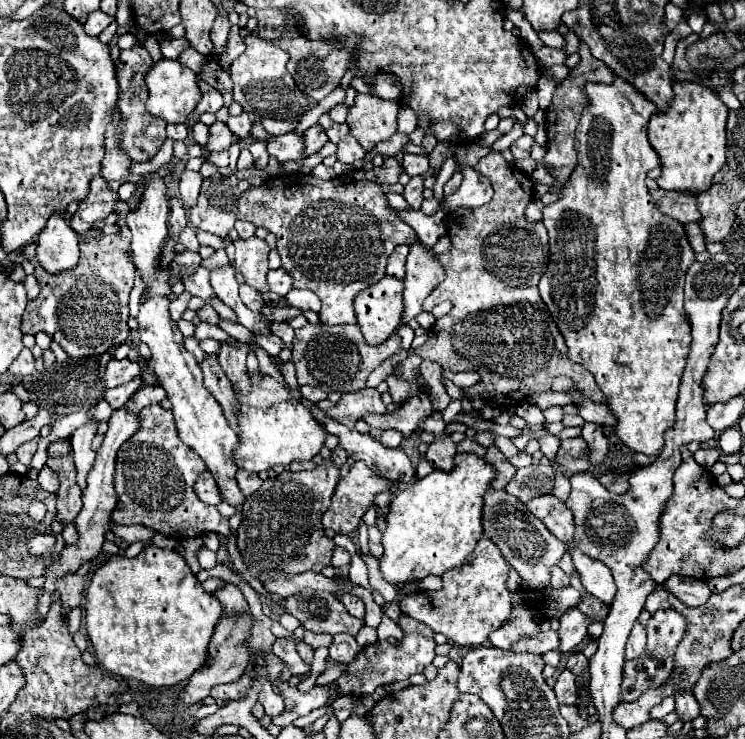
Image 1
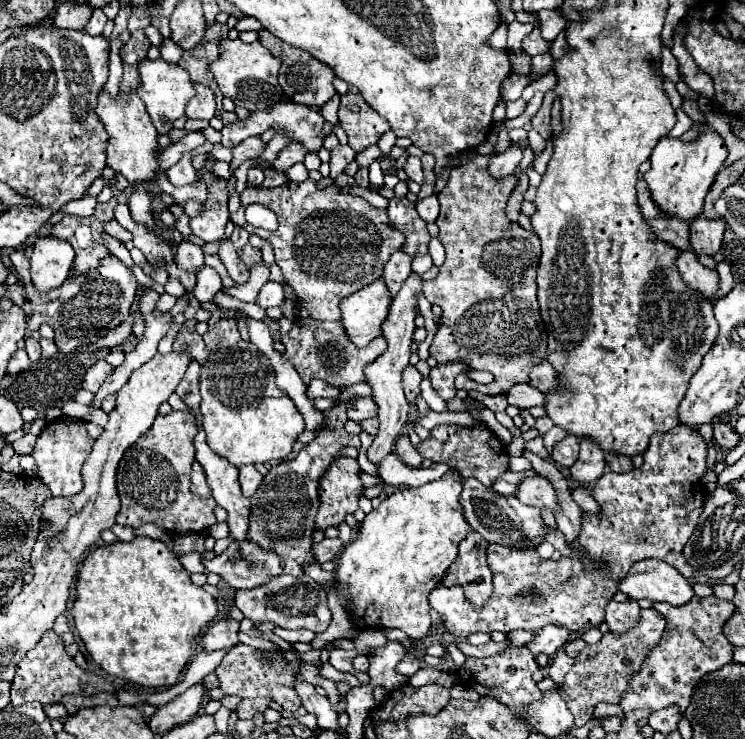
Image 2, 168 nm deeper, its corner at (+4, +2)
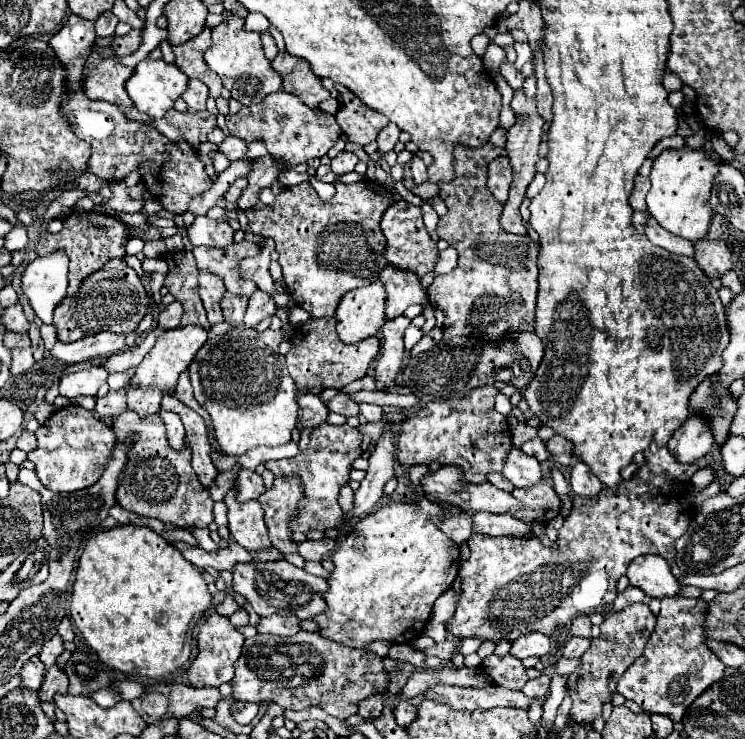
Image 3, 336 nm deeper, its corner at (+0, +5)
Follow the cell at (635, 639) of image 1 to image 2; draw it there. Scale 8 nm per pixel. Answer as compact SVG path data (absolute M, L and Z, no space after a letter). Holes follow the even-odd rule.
M628 599L624 603L616 603L616 601L610 601L606 605L606 625L610 631L628 631L632 627L636 627L638 623L638 615L640 615L640 607L638 607L638 601L634 599Z

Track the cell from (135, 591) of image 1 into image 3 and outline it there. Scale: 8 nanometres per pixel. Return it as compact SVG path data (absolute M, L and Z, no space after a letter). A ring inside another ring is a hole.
M128 524L98 532L86 542L72 586L70 616L106 666L162 680L190 658L190 624L210 606L212 594L194 564L150 528Z

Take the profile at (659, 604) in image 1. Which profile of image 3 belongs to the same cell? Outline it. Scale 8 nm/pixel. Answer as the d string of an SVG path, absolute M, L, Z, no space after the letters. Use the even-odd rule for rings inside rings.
M664 598L656 628L644 648L644 654L622 674L616 688L624 698L638 702L650 714L666 714L674 722L682 720L686 708L696 696L710 688L724 674L724 662L706 646L704 618L708 604L702 598Z

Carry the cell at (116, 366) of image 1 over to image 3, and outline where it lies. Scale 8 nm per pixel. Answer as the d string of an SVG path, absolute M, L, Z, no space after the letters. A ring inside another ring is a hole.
M86 368L66 374L60 380L60 394L66 398L76 398L82 394L96 396L98 388L106 382L106 378L108 378L106 368Z

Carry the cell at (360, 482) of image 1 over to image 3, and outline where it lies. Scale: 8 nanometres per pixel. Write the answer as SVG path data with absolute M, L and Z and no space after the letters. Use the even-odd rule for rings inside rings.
M324 424L322 428L314 428L310 436L310 444L304 452L290 460L270 460L266 462L266 468L274 472L274 476L294 476L300 474L302 486L304 486L304 504L300 518L292 522L294 532L308 532L308 530L328 530L328 528L340 528L344 524L344 514L338 506L338 494L340 488L348 484L352 462L360 456L360 432L348 424L342 426L330 426Z

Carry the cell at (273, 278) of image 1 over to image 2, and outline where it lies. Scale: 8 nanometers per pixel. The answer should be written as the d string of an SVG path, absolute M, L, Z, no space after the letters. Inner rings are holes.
M268 281L258 297L256 297L256 305L260 305L262 309L268 309L268 307L280 307L284 301L284 291L282 291L282 285L280 283L272 283Z

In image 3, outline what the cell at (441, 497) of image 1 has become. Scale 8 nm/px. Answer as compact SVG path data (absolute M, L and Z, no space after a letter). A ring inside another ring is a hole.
M422 498L418 502L394 502L362 518L354 532L338 544L332 556L336 568L328 580L330 588L324 594L328 610L314 618L322 630L322 636L352 648L362 648L372 640L410 642L420 636L430 618L434 600L452 586L460 568L458 544L448 540L444 532L432 524L432 518L450 516L450 510L446 510L442 504Z

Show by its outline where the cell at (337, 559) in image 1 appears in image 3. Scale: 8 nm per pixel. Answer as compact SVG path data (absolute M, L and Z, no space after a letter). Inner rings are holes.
M326 538L326 540L304 540L300 542L300 556L304 556L304 560L308 562L322 562L326 556L330 556L330 552L334 550L334 540Z

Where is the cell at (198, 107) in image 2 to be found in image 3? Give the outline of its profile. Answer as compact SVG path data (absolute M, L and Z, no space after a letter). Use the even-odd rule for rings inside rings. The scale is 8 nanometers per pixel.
M190 80L188 90L184 92L184 102L192 110L206 110L206 100L208 100L208 86L200 80Z

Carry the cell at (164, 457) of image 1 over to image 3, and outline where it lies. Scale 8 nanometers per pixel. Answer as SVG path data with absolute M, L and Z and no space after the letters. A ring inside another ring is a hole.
M126 410L113 417L112 429L116 432L116 438L128 436L130 432L136 434L116 492L116 500L124 510L146 518L156 518L174 528L206 528L214 520L214 500L210 492L196 480L190 464L192 450L188 440L184 440L182 450L174 450L168 444L166 426L158 414L138 420L134 412Z

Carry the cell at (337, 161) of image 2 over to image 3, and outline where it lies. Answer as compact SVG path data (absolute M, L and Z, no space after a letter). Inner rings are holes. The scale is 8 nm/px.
M340 152L336 158L332 158L330 166L332 166L334 174L342 176L346 172L352 172L356 164L358 164L358 156L356 154L352 154L352 152Z

